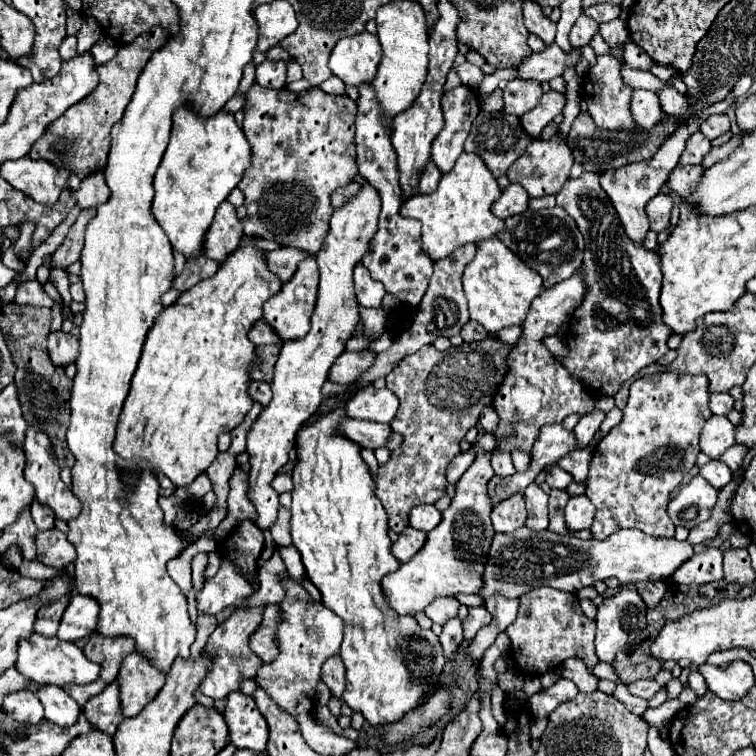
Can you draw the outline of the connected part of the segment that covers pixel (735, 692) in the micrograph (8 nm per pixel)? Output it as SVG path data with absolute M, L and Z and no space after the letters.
M742 660L732 662L728 668L704 664L698 668L698 672L704 676L708 690L722 700L740 700L754 686L752 666Z

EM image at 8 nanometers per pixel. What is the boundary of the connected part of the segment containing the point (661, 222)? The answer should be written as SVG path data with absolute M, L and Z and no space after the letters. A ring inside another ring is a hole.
M658 194L656 198L652 198L648 202L646 212L648 212L648 218L650 218L650 224L652 224L654 232L664 232L664 230L670 228L672 206L674 206L674 200L666 194Z

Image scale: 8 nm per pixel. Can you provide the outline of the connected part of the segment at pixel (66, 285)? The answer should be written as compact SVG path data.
M52 268L50 270L50 280L52 280L52 284L56 286L56 290L60 292L60 296L62 296L62 300L64 300L64 304L68 306L70 304L70 282L68 282L68 272L66 270L58 270L58 268Z

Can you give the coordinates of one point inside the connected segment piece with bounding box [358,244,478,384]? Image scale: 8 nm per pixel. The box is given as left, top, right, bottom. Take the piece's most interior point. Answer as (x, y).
(443, 311)

